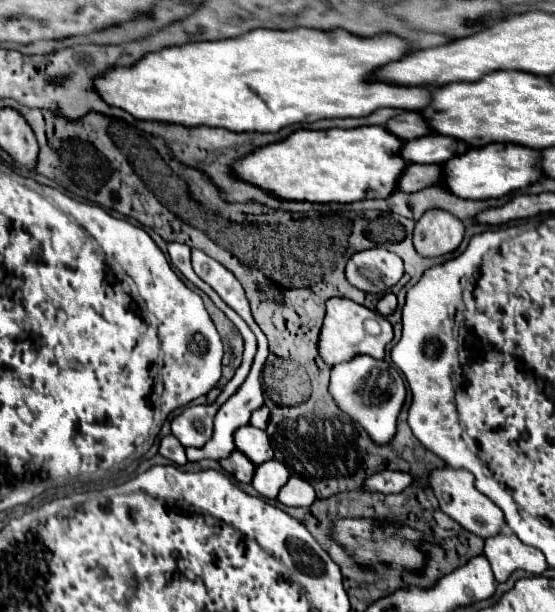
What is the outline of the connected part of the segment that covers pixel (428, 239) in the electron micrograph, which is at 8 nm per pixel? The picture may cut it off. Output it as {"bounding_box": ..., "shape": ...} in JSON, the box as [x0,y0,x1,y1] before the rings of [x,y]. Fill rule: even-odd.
{"bounding_box":[414,208,464,256],"shape":[[[430,208],[414,228],[414,248],[422,256],[454,252],[464,238],[464,224],[442,208]]]}

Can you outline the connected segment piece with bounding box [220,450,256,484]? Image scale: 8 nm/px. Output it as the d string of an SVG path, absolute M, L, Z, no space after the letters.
M234 450L228 458L224 458L222 462L220 462L220 466L230 474L230 476L234 476L238 482L244 482L244 484L250 484L252 482L252 474L254 474L254 464L246 458L246 456L242 456L242 452L238 452L238 450Z

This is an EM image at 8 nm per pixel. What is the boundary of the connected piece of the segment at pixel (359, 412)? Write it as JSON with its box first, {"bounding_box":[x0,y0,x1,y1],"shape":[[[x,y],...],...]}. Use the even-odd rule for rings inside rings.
{"bounding_box":[328,354,406,446],"shape":[[[358,354],[348,362],[332,366],[328,392],[336,406],[358,422],[376,446],[386,446],[396,436],[396,418],[406,398],[406,386],[398,370],[384,360],[374,360],[368,354]]]}

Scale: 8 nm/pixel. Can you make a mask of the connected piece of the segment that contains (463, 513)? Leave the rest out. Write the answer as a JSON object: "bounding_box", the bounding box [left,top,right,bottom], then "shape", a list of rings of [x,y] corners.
{"bounding_box":[430,468,506,540],"shape":[[[442,468],[438,472],[430,474],[430,486],[434,488],[434,494],[440,502],[440,510],[456,520],[464,530],[468,530],[474,536],[482,536],[484,540],[490,536],[500,534],[506,528],[504,512],[474,486],[474,476],[466,470],[454,470],[454,468]]]}

